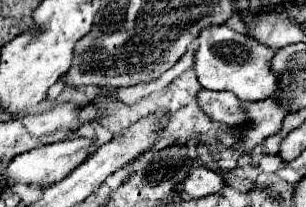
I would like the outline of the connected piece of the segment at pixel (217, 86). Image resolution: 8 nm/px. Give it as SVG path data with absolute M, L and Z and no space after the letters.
M225 24L205 28L197 40L199 48L195 52L195 68L203 88L233 92L243 102L259 102L267 98L279 100L279 80L271 70L271 58L275 52L271 52L269 46L253 40L251 36L239 34Z

